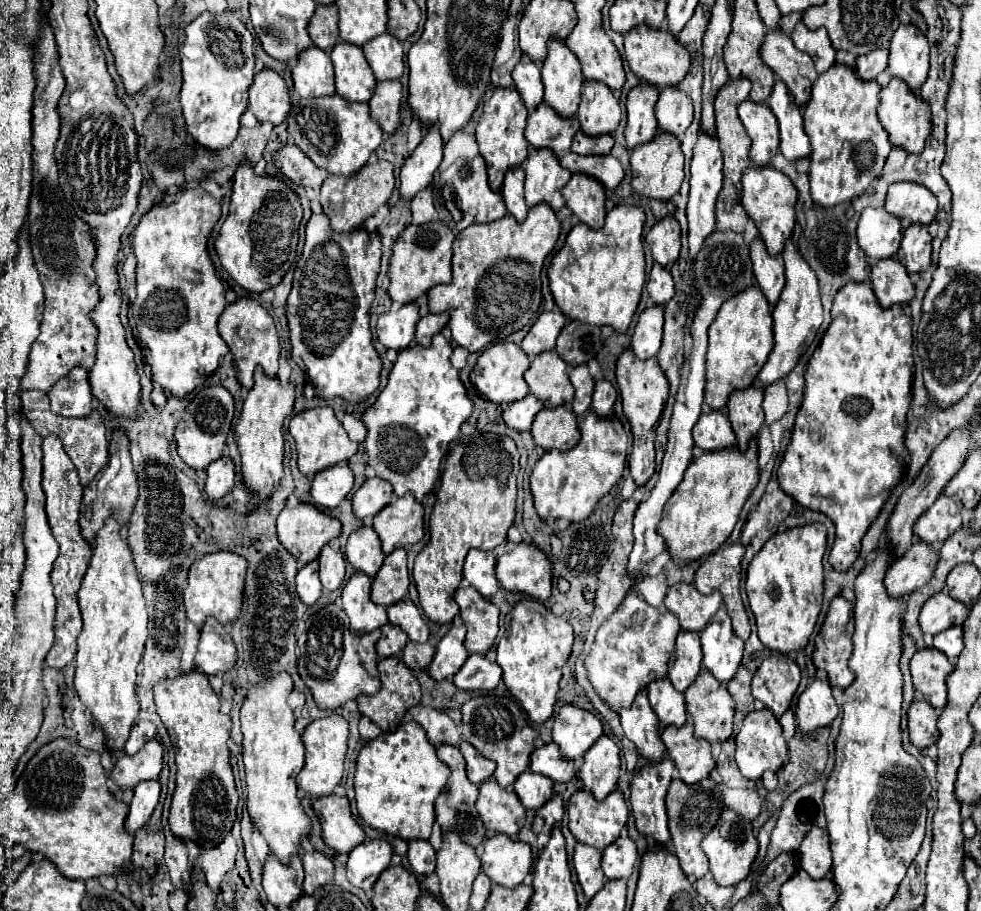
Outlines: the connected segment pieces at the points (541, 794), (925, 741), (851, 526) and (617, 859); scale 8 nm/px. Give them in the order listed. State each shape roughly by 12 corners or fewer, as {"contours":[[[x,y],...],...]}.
{"contours":[[[525,771],[513,791],[523,807],[539,809],[553,795],[553,781]],[[913,701],[909,737],[915,747],[937,743],[939,713]],[[837,291],[777,479],[847,571],[905,463],[913,335]],[[623,835],[603,851],[607,879],[627,879],[637,861],[633,839]]]}

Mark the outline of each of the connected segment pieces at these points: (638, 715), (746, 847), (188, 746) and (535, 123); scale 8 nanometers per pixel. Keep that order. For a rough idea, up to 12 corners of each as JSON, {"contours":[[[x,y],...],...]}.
{"contours":[[[637,695],[629,711],[619,711],[625,737],[639,757],[661,763],[665,747],[659,723]],[[723,807],[703,837],[715,883],[735,887],[757,855],[751,821]],[[205,675],[153,687],[175,749],[169,827],[217,847],[237,819],[231,717]],[[541,103],[527,119],[531,147],[569,151],[577,117]]]}

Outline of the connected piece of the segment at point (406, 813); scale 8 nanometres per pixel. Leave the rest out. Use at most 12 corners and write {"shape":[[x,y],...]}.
{"shape":[[425,729],[369,741],[357,811],[409,841],[417,875],[435,871],[435,799],[449,779]]}

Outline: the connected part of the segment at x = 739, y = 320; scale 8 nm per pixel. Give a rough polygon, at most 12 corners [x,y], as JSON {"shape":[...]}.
{"shape":[[757,287],[709,327],[705,403],[723,409],[773,349]]}

